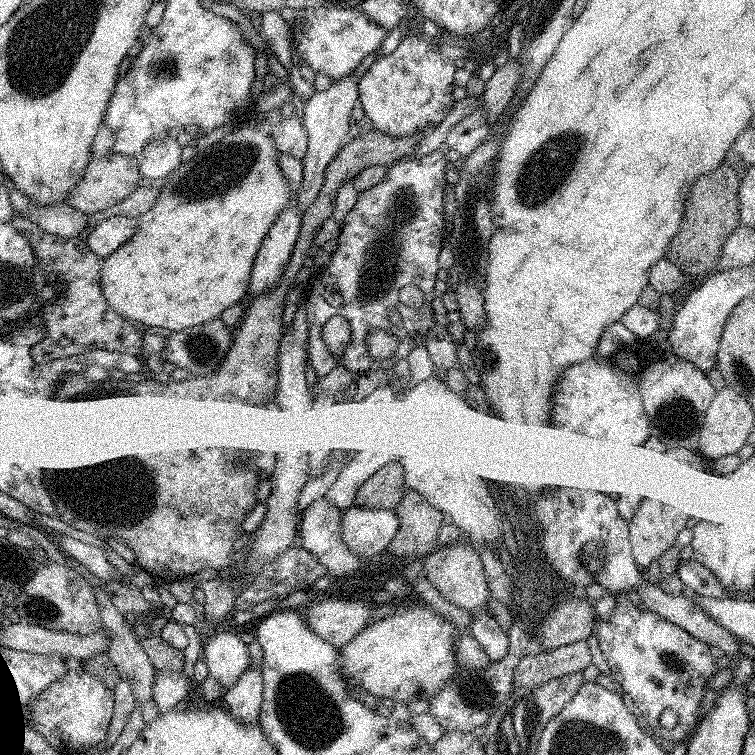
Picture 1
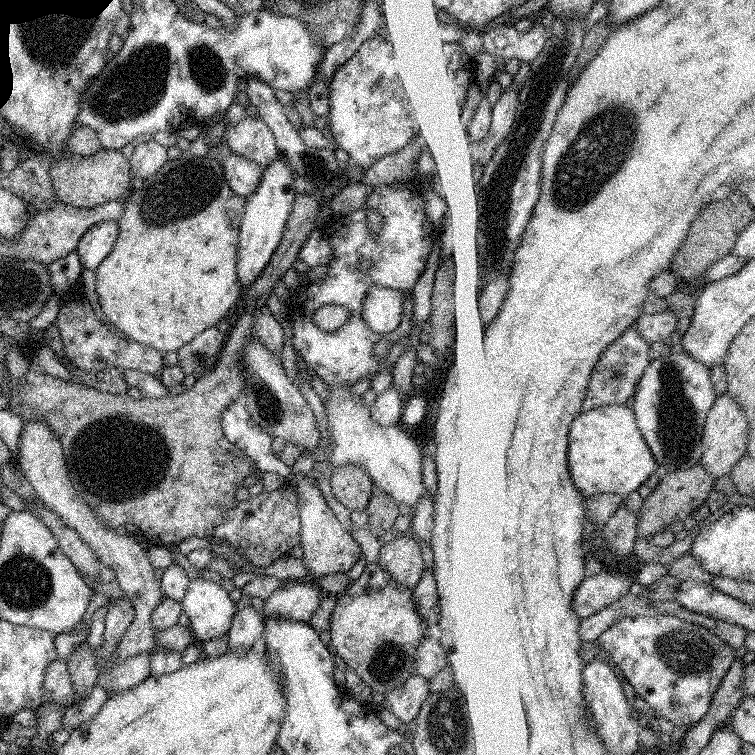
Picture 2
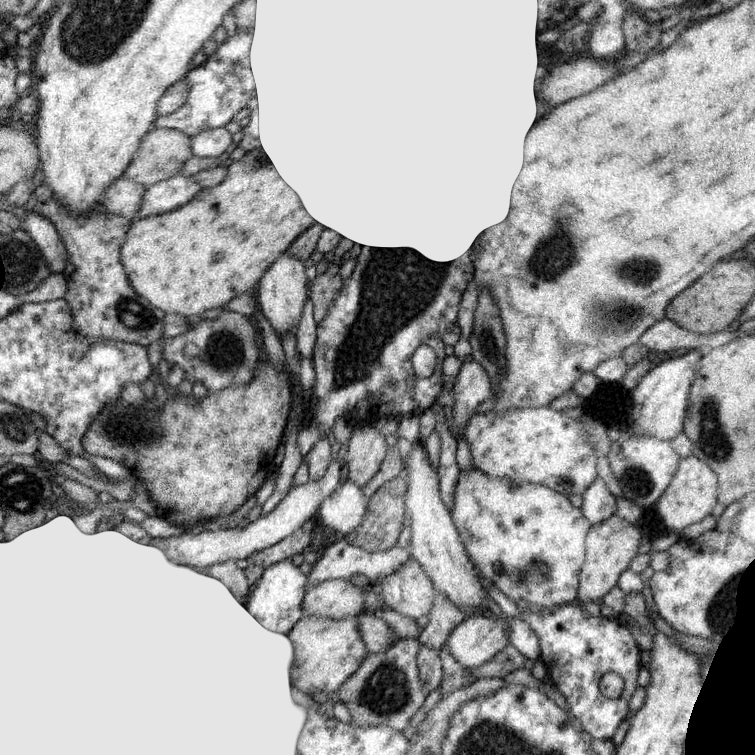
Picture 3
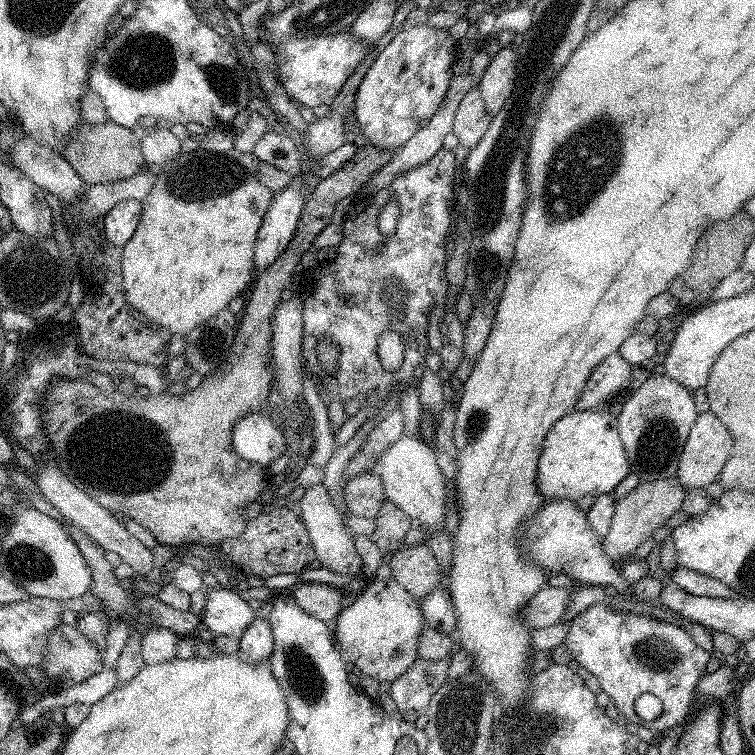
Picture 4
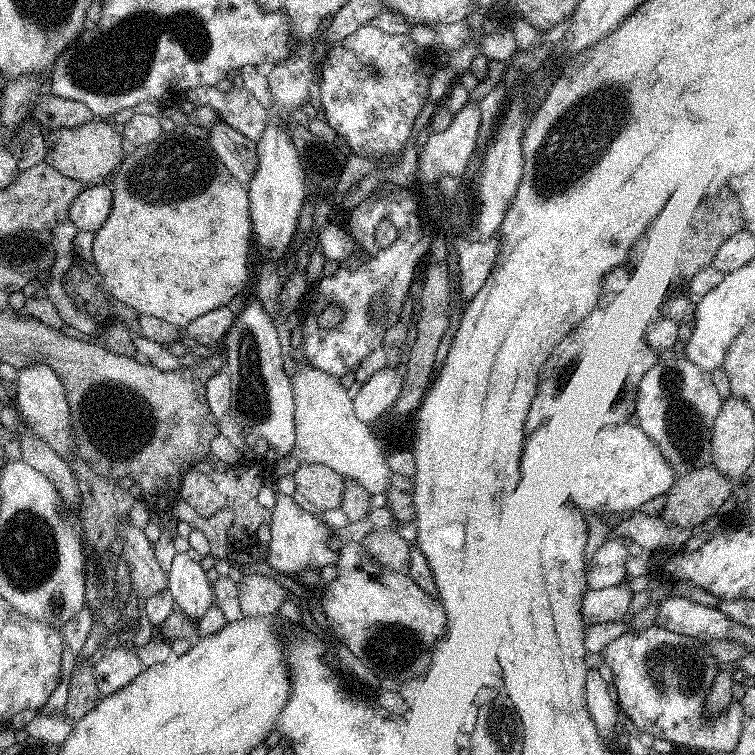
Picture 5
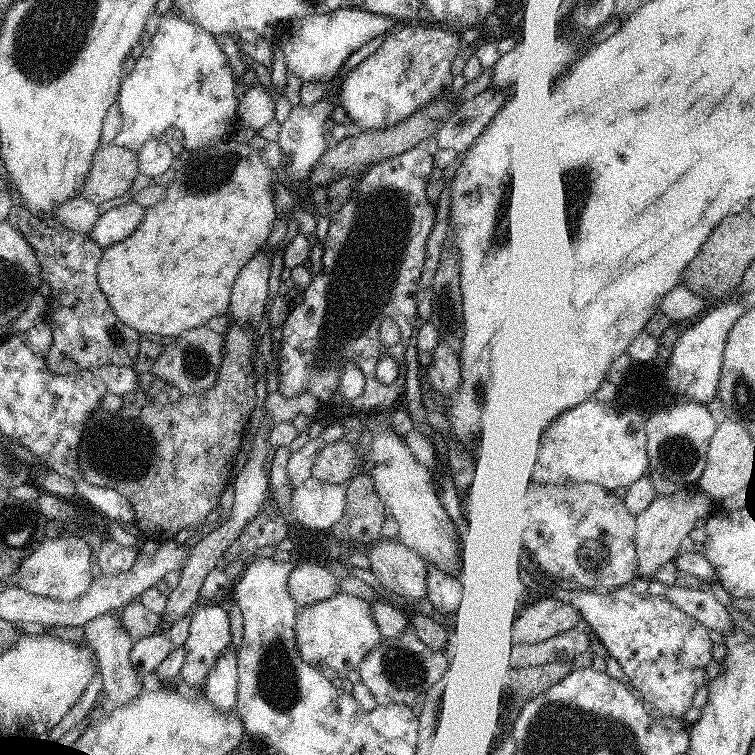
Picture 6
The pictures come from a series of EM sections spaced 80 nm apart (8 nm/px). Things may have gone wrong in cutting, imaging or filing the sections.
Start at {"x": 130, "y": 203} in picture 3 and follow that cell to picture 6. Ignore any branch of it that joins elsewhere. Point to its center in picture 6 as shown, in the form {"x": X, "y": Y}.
{"x": 79, "y": 214}

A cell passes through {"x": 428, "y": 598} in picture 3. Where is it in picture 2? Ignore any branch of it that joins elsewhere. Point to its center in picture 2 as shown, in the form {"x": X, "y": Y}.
{"x": 401, "y": 556}

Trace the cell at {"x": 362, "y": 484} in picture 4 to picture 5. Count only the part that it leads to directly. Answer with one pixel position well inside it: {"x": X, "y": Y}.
{"x": 320, "y": 485}

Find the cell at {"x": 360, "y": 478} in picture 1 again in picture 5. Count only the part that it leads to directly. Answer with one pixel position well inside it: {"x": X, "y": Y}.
{"x": 383, "y": 389}

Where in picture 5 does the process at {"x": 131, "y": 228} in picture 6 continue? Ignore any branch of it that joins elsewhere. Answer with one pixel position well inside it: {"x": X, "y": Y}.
{"x": 92, "y": 208}

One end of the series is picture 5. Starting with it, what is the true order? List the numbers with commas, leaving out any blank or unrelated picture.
5, 2, 4, 1, 6, 3

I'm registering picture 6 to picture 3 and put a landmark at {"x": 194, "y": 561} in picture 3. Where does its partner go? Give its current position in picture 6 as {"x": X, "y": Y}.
{"x": 178, "y": 567}

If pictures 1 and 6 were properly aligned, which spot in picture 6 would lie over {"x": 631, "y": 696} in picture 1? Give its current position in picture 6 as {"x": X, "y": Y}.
{"x": 634, "y": 684}

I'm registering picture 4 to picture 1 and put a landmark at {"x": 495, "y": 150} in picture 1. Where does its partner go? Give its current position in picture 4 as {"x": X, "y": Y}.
{"x": 507, "y": 142}

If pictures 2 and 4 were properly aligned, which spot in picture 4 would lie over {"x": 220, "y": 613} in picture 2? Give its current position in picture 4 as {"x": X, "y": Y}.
{"x": 234, "y": 610}

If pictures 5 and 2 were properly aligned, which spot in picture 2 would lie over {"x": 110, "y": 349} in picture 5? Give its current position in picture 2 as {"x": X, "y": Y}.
{"x": 107, "y": 389}

